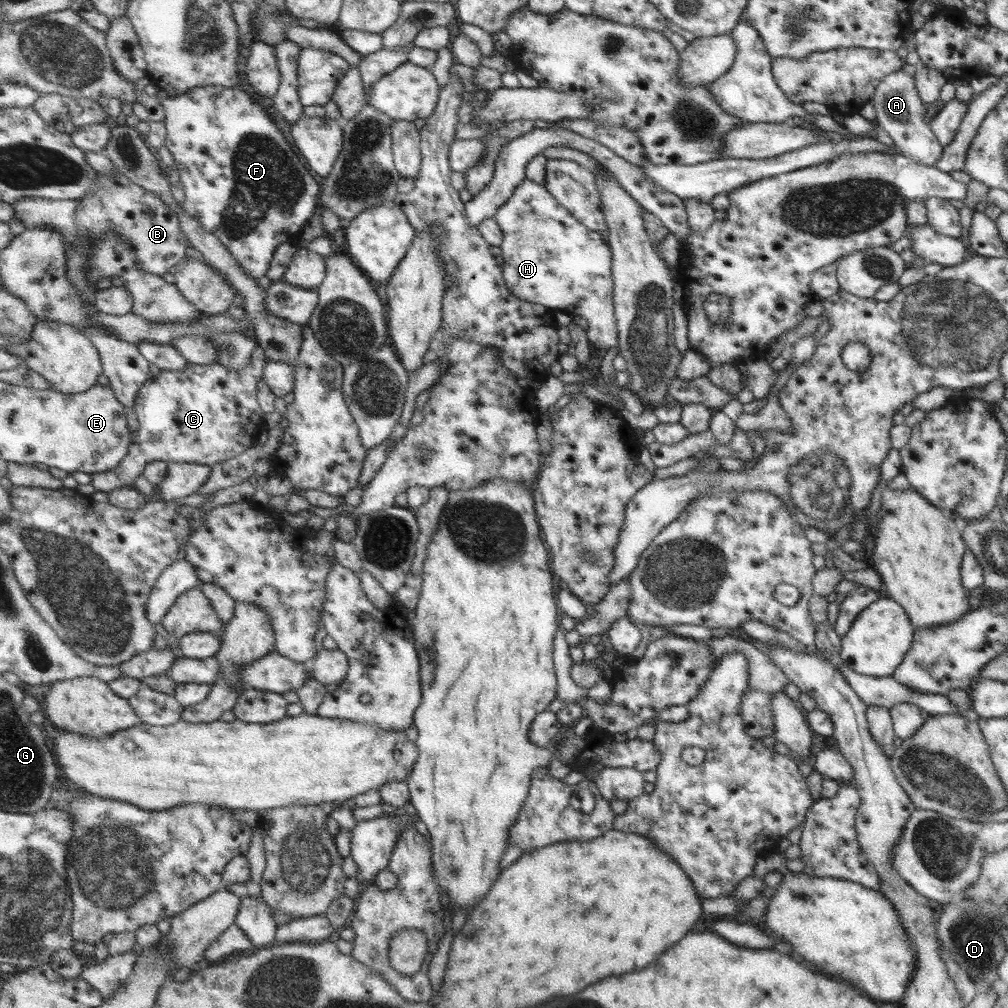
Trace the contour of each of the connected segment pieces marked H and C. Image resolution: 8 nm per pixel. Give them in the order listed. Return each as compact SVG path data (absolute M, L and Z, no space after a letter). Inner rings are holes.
M527 178L497 211L494 218L504 232L500 250L505 259L504 277L509 290L527 302L564 311L571 317L580 315L588 321L586 331L598 351L618 347L620 340L614 303L613 254L600 232L591 230L580 219L575 218L570 210L557 202L547 187Z
M261 345L256 348L256 353L252 364L245 369L231 370L219 363L190 363L185 370L161 370L158 377L145 382L134 405L140 427L129 454L116 469L92 475L92 486L109 493L117 488L133 487L135 480L153 461L213 466L251 448L266 426L258 394L260 381L264 378L264 365L269 360Z

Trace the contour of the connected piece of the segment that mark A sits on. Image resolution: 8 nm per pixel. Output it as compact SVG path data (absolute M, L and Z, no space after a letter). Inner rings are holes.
M901 69L886 74L875 85L870 101L874 108L877 125L881 126L881 129L887 134L890 143L895 146L897 154L921 165L933 167L935 161L941 156L942 147L929 129L926 113L930 109L923 105L917 96L913 77L903 73Z

